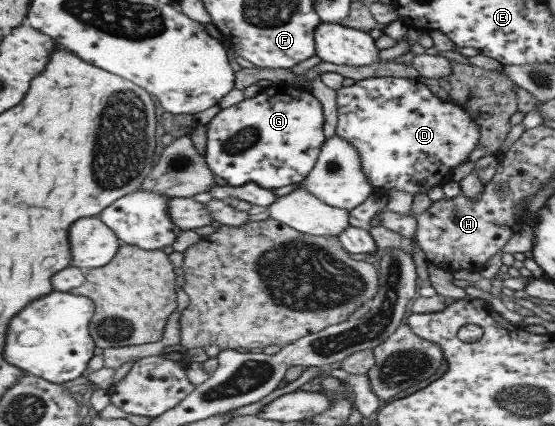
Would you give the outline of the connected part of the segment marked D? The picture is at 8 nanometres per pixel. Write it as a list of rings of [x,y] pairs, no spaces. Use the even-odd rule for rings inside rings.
[[[373,77],[361,79],[349,87],[335,90],[336,128],[334,135],[346,141],[359,154],[361,170],[374,186],[372,195],[381,199],[389,189],[400,189],[412,196],[426,193],[430,187],[450,181],[450,173],[468,161],[467,156],[478,147],[478,125],[468,111],[453,100],[442,101],[414,79]]]

